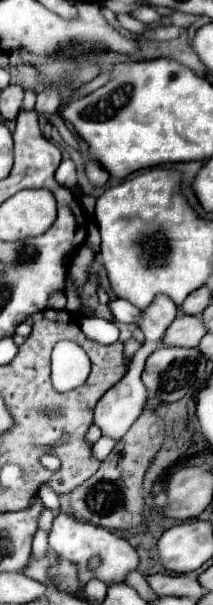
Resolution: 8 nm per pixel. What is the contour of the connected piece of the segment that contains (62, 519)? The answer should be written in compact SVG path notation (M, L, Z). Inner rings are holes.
M58 512L52 520L52 530L50 530L50 548L58 554L60 550L60 556L70 560L70 562L76 562L78 564L78 572L80 572L80 582L86 584L88 580L92 578L98 578L106 584L112 584L112 582L124 582L126 574L130 570L136 570L138 566L138 554L136 550L128 544L128 540L124 538L118 538L114 534L110 534L108 530L100 528L100 526L94 526L94 524L88 524L88 522L80 522L76 520L74 516L70 514L64 514L64 512ZM92 556L98 556L102 558L102 564L96 568L96 570L90 570L88 568L88 560Z

